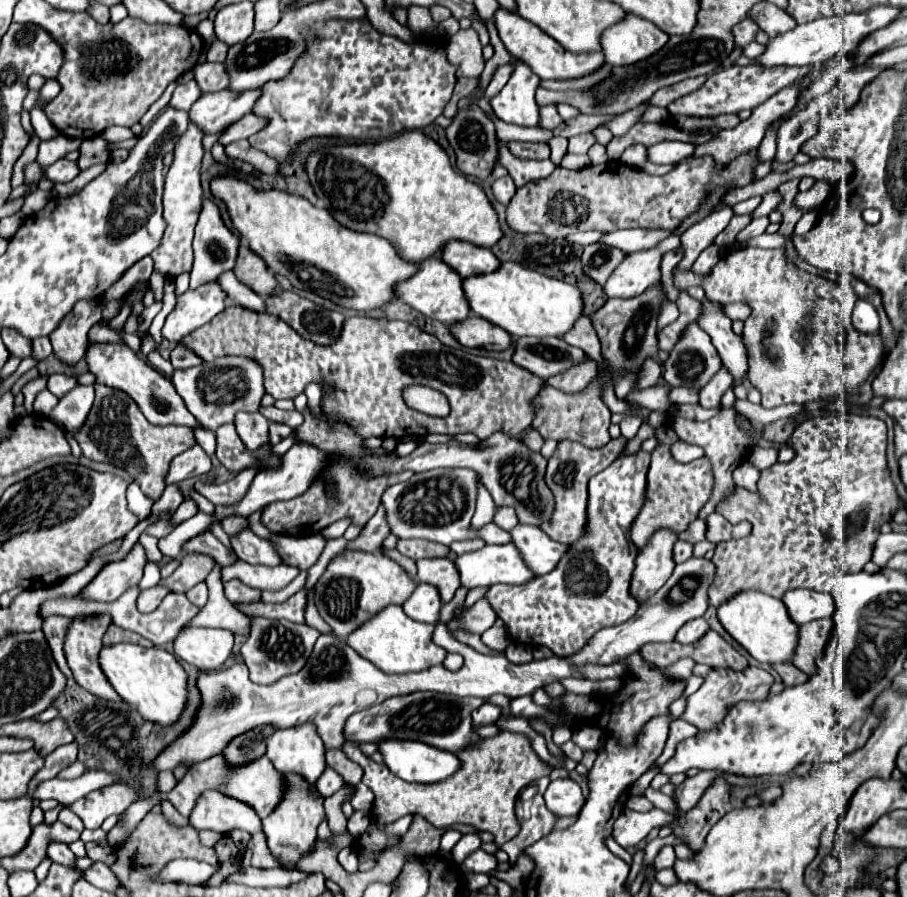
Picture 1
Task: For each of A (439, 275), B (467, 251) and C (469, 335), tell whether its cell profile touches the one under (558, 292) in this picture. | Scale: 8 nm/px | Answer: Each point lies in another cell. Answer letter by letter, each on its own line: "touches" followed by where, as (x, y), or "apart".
A: touches (464, 296)
B: touches (483, 273)
C: touches (493, 324)

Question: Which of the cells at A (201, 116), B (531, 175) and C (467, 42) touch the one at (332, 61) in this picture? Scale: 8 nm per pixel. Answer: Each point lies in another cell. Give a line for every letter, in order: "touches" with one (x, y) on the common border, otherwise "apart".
A: touches (257, 99)
B: apart
C: touches (449, 60)

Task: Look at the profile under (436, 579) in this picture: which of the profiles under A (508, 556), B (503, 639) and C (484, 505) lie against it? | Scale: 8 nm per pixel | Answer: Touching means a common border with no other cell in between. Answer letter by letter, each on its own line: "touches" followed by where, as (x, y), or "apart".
A: touches (457, 573)
B: apart
C: apart

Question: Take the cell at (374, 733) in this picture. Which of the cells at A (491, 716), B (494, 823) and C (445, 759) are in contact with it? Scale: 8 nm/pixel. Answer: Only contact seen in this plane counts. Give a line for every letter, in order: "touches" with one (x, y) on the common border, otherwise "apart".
A: touches (474, 710)
B: touches (467, 745)
C: touches (418, 741)

